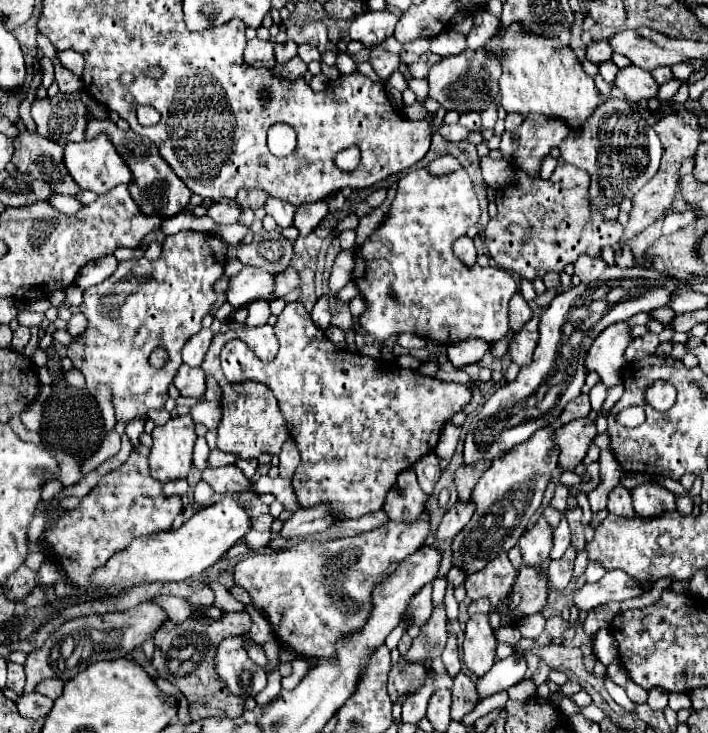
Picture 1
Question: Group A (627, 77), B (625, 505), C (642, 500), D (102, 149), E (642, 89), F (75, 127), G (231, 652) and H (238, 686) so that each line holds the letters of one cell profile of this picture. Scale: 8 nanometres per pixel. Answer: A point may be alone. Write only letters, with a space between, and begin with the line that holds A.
A E
B
C
D
F
G H

